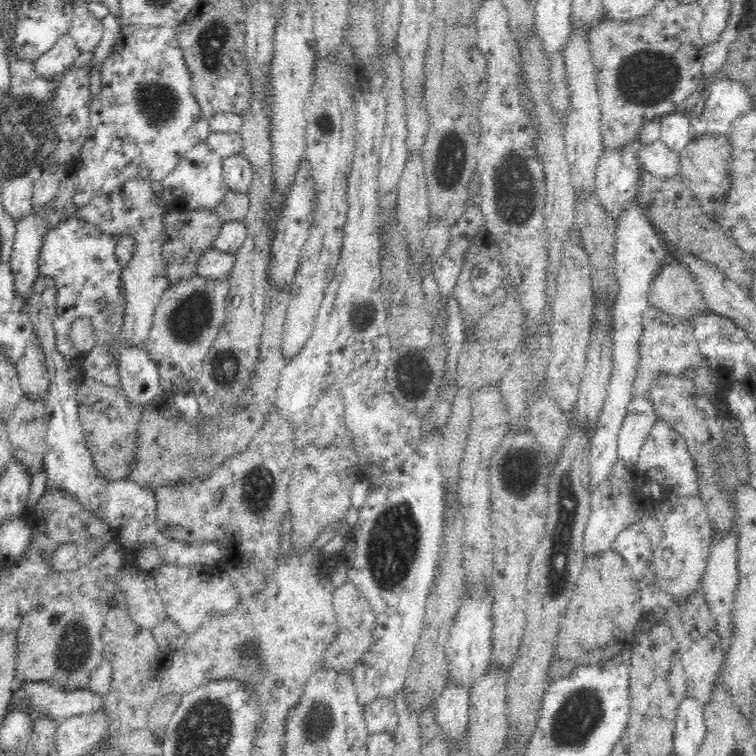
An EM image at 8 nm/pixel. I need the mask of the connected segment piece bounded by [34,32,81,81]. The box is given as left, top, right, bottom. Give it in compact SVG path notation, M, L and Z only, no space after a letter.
M70 33L63 34L48 52L41 54L34 62L38 76L54 81L56 76L66 72L80 54L80 49Z

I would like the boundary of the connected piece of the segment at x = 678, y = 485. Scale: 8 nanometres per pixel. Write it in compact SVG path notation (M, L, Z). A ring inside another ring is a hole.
M666 421L655 422L654 428L642 446L637 466L641 475L648 476L649 480L657 482L666 490L672 490L680 496L699 496L698 474L687 449L686 440Z

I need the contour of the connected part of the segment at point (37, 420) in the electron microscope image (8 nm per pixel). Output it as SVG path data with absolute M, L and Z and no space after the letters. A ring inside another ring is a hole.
M22 396L22 402L6 422L13 458L19 460L31 476L43 468L46 452L47 422L44 400Z

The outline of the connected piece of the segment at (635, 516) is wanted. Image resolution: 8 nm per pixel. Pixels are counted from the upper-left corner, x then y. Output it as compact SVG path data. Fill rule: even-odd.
M613 474L608 476L602 484L598 484L591 496L591 513L585 526L584 554L586 558L592 555L600 555L612 549L616 537L624 527L640 520L640 501L642 497L639 491L634 490L635 482L626 481Z

